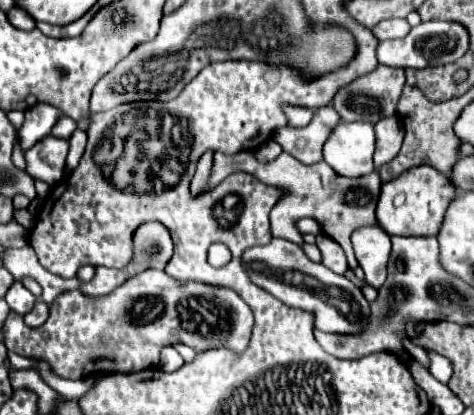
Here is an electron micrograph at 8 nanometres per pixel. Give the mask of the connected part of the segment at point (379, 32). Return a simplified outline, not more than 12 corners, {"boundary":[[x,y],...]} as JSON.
{"boundary":[[384,20],[374,26],[378,40],[402,38],[410,32],[406,20]]}

